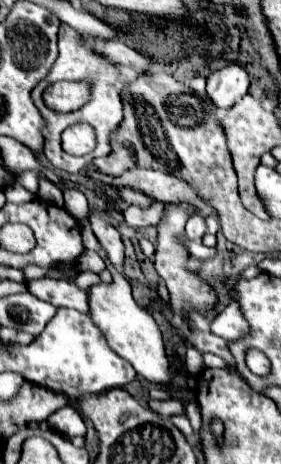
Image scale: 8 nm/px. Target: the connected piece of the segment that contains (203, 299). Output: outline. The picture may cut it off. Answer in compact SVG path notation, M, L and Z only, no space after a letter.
M189 204L175 205L174 208L166 208L164 211L164 222L158 226L158 244L156 244L156 272L160 274L160 278L166 282L166 288L170 290L170 298L172 298L172 308L176 314L186 316L188 308L212 308L212 304L216 302L216 294L210 286L206 286L200 276L196 276L194 272L186 270L184 262L188 260L188 252L186 248L178 242L176 236L184 234L186 220L194 214L194 208Z

